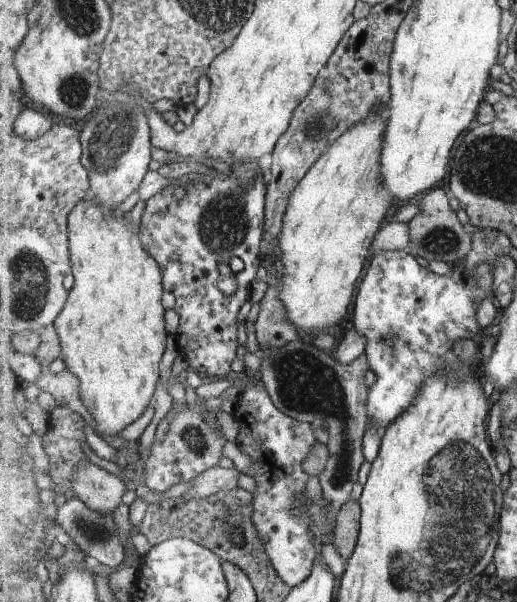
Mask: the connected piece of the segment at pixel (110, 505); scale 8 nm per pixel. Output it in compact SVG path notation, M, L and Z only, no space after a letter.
M91 463L73 474L73 491L91 510L103 516L115 516L123 506L127 486L119 477Z

